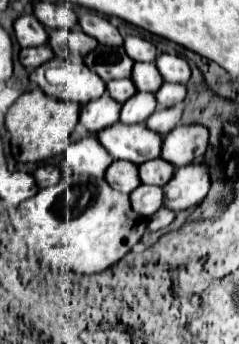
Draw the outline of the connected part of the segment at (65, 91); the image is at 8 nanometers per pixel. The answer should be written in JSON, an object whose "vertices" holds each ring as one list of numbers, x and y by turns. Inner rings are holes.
{"vertices":[[82,61,74,63,74,77,70,77,68,83,62,83,62,85,50,85,44,73,46,73,46,67,40,65,30,73,30,81,36,83,46,95,52,95,62,101,74,101,74,103,86,105,88,101,100,99,102,93,106,91,104,81,100,81,100,77,96,77,96,73,92,73]]}

